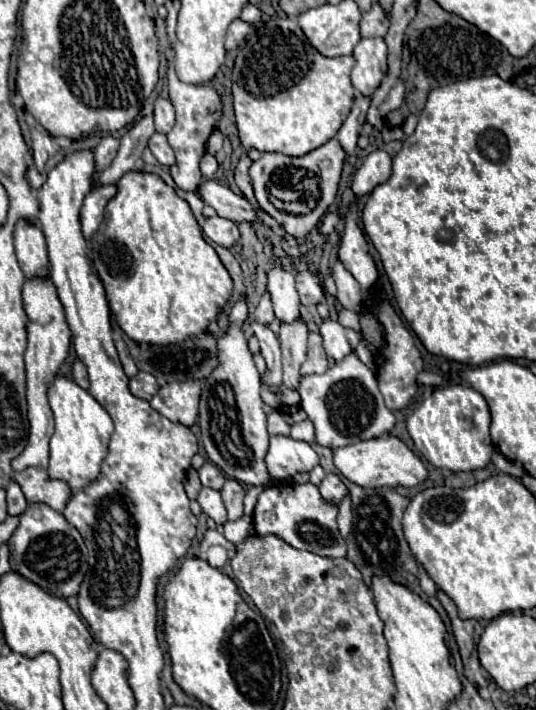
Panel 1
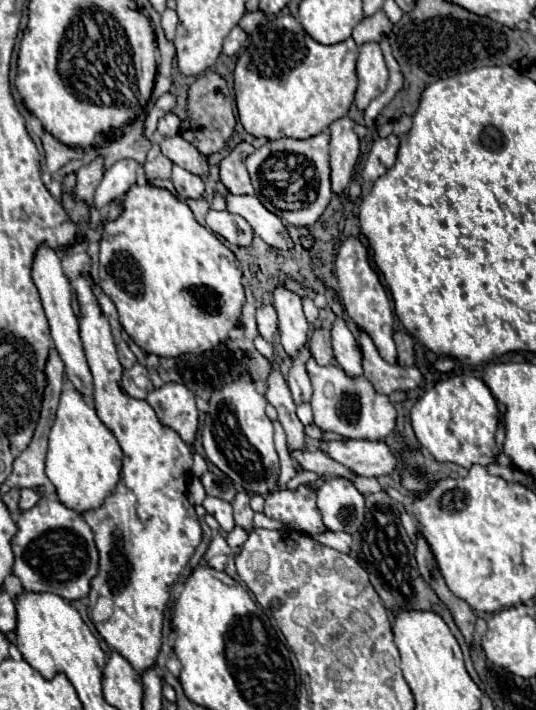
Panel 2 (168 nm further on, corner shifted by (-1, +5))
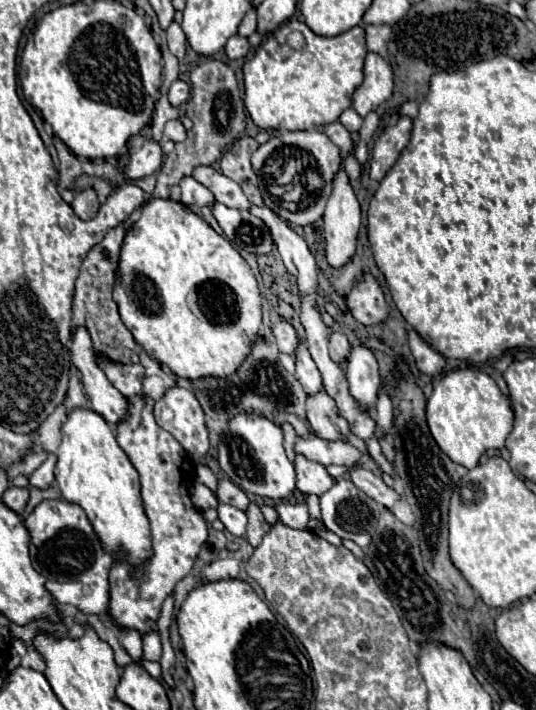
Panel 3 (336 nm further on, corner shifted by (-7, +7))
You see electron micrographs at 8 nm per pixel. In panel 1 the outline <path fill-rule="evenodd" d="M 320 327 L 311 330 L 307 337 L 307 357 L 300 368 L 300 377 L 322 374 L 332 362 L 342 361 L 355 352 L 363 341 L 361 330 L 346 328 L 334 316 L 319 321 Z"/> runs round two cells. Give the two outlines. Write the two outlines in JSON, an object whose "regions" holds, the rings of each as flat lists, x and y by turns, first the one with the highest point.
{"regions":[[[330,316,330,318,325,320,320,319,319,323,322,325,317,327,317,331,319,331,323,339,324,352,326,352,327,357,332,362,342,361,346,355,355,352,356,347,363,341,361,330,346,328,346,326,335,320,334,316]],[[311,330,307,337,307,357,300,368,300,377,310,374,322,374,330,368,332,361,327,357,323,348,323,339,319,331]]]}

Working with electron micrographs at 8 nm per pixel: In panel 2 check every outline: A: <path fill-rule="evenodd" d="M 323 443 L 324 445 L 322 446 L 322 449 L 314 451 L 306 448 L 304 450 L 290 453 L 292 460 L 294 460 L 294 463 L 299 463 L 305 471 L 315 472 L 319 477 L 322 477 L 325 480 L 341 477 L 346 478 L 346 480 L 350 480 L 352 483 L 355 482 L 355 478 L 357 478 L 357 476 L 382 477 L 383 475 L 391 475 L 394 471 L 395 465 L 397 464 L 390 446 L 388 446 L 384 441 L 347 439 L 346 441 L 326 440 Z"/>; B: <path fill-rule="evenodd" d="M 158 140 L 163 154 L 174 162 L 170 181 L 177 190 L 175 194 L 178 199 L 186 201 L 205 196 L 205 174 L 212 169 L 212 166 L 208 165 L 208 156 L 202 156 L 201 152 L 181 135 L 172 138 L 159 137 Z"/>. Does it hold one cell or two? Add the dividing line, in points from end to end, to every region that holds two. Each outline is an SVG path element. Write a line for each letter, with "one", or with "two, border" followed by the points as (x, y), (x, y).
A: two, border (321, 450), (324, 450), (333, 459), (343, 463), (358, 475)
B: two, border (174, 165), (183, 167), (204, 178)

